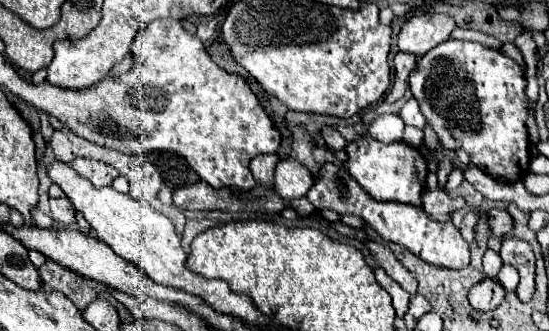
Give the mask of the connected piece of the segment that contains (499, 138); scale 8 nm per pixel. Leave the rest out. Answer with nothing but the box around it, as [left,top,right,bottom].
[409,39,529,181]

